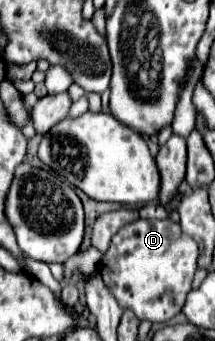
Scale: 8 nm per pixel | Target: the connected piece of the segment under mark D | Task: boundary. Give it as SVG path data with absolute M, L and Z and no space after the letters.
M170 218L136 220L126 224L112 238L108 252L100 260L104 282L116 296L118 304L134 310L140 320L150 322L168 322L182 310L196 268L198 246L194 238L184 234Z

